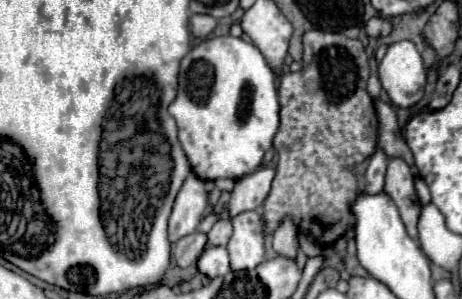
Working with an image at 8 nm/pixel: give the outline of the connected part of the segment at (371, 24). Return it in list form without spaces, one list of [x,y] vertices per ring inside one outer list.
[[[372,17],[368,23],[366,23],[366,33],[368,37],[382,37],[382,35],[388,35],[392,31],[392,23],[390,19],[384,19],[384,17]]]

